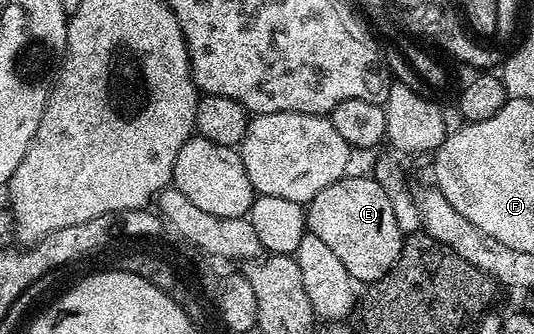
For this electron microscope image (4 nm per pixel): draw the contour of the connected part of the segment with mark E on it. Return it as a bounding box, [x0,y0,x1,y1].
[305,175,404,283]

